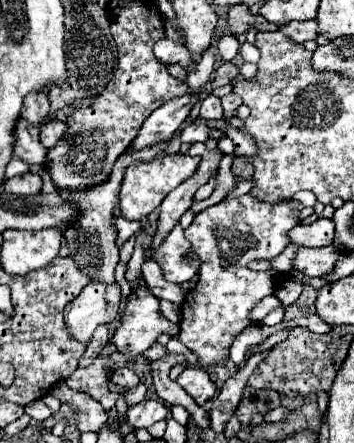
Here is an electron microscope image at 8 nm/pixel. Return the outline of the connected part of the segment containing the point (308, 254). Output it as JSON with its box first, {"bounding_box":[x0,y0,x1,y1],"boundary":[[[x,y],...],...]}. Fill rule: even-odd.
{"bounding_box":[293,245,337,277],"boundary":[[[329,245],[329,247],[301,247],[293,267],[297,271],[301,271],[303,275],[309,277],[323,277],[323,275],[331,275],[337,263],[337,247]]]}

